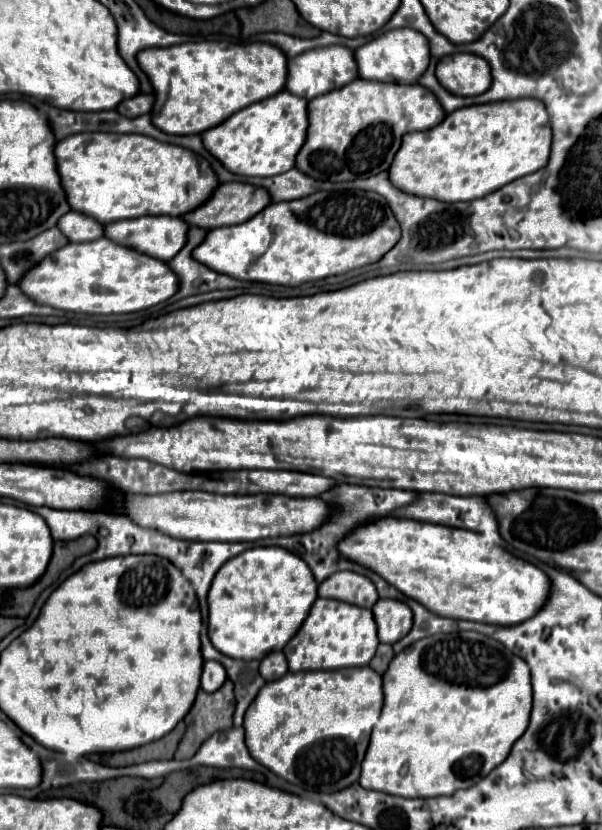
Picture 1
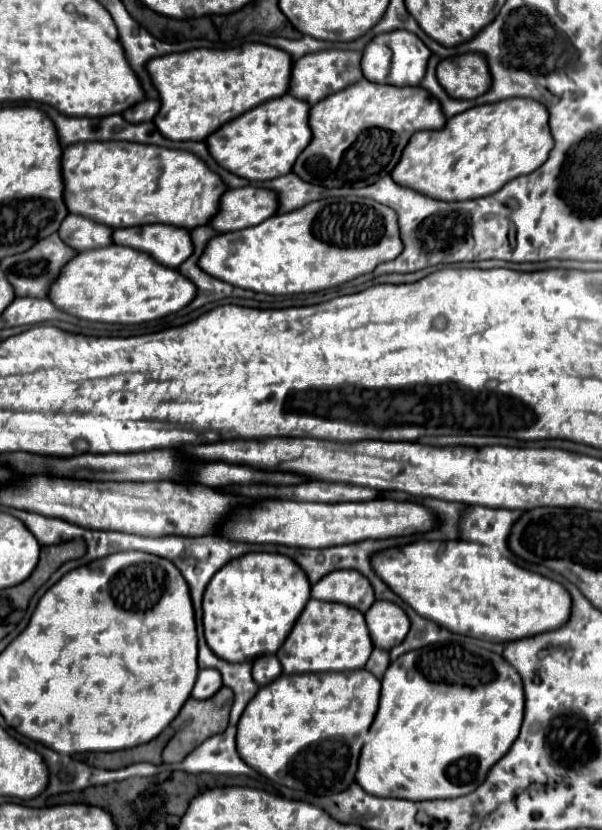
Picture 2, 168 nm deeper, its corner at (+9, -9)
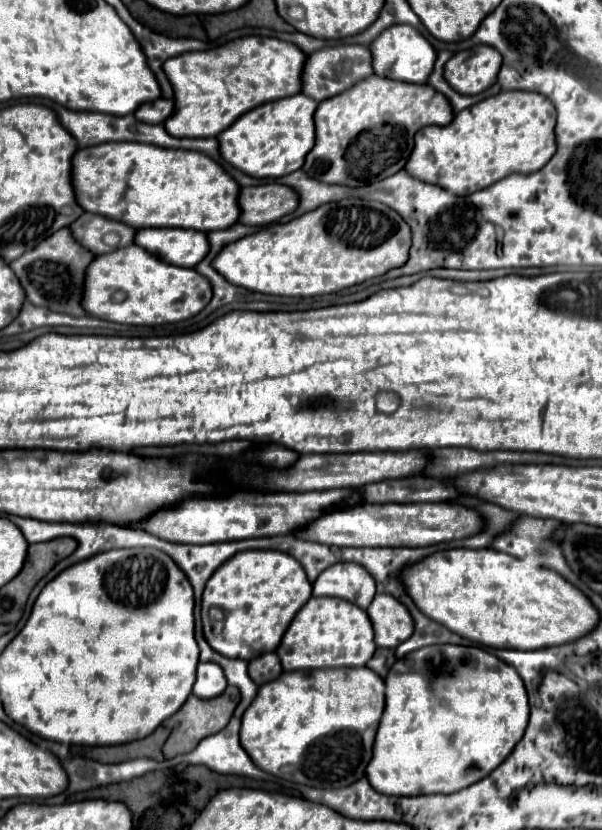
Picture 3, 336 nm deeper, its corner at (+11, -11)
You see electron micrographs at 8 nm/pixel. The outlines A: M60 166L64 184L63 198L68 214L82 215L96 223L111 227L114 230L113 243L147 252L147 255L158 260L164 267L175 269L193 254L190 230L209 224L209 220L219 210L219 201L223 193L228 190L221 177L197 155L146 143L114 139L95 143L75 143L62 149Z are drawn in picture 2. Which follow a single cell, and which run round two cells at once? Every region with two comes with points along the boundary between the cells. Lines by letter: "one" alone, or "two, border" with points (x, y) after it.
A: two, border (113, 229), (149, 223), (166, 223), (189, 230)

